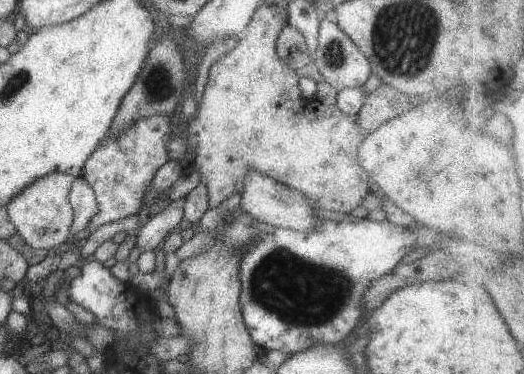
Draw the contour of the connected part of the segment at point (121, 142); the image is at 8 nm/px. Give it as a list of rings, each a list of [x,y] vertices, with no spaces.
[[[156,114],[136,120],[118,138],[104,136],[92,156],[86,160],[80,178],[84,179],[95,192],[98,214],[88,222],[88,232],[94,232],[102,224],[122,220],[141,210],[146,188],[154,174],[169,161],[166,142],[171,136],[171,121],[165,114]]]

